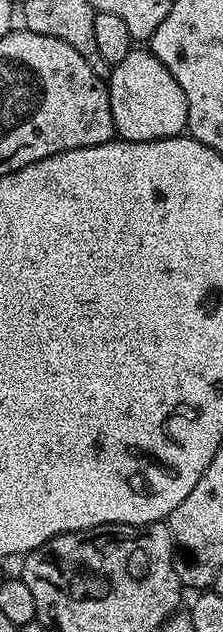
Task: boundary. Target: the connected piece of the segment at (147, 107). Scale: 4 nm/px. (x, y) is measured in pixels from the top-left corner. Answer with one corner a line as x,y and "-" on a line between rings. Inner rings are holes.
134,49
119,63
112,64
109,78
109,100
113,113
113,127
116,134
126,143
151,143
156,139
176,139
188,128
189,102
175,77
148,49

